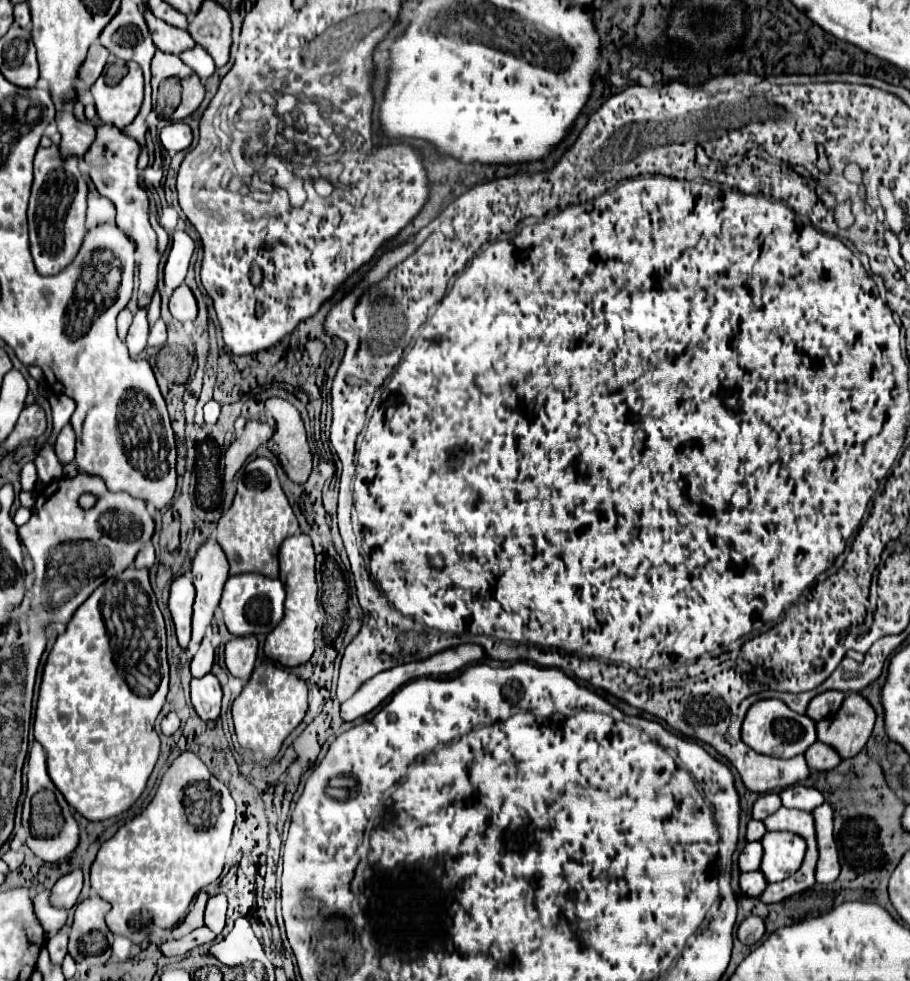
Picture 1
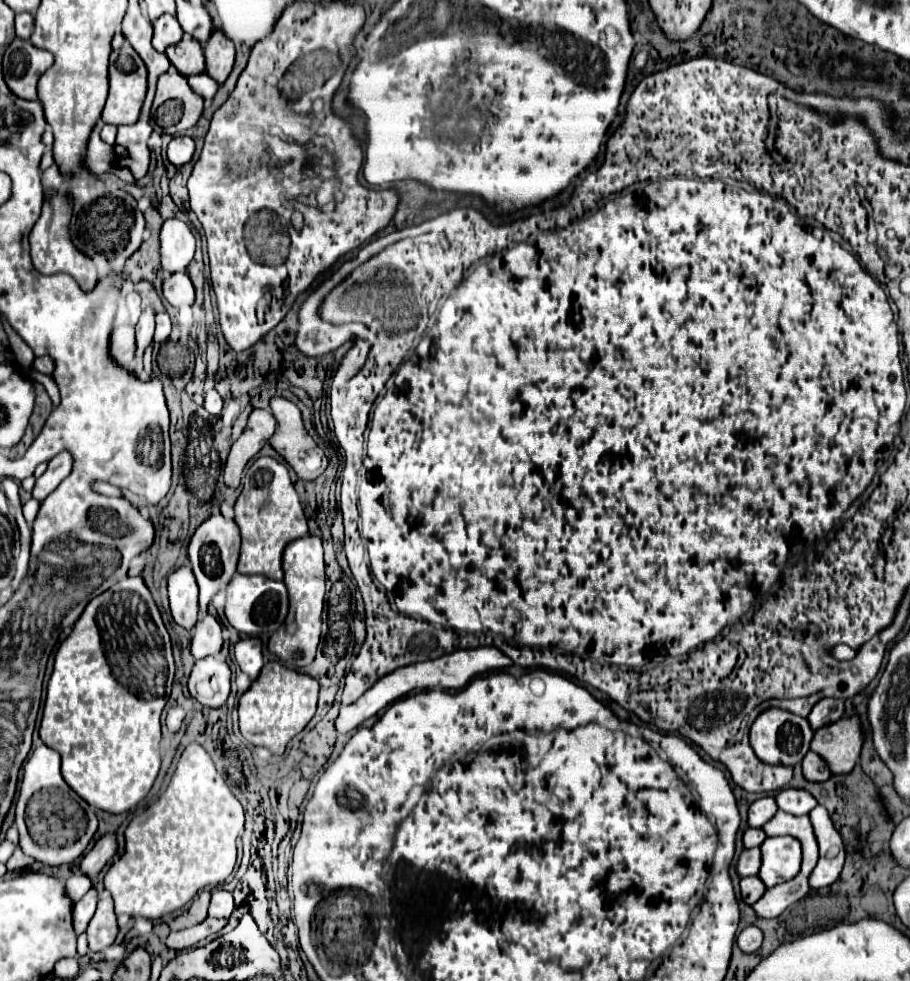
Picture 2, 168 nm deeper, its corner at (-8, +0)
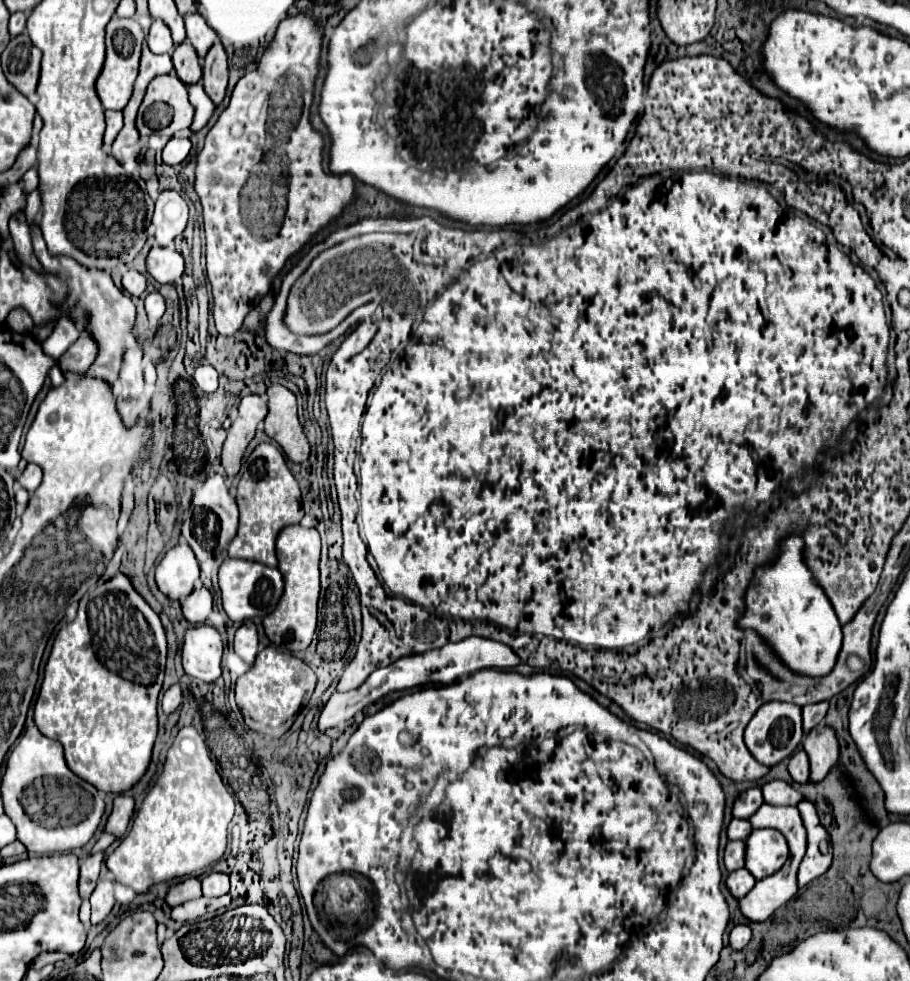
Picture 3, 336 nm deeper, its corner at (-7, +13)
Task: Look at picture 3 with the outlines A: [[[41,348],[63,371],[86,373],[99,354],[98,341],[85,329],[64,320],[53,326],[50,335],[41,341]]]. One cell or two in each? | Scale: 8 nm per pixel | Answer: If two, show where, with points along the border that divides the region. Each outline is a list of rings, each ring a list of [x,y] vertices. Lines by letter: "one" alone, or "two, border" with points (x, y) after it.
A: two, border (80, 330), (78, 337), (55, 361)

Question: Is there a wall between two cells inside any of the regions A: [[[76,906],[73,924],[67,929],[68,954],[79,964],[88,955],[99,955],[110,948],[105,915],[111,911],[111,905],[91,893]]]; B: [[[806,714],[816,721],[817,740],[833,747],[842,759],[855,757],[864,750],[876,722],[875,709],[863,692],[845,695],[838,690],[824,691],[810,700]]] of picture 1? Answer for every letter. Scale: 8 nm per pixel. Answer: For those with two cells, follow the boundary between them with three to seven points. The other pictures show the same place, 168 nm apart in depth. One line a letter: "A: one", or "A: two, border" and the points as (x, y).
A: one
B: two, border (846, 695), (834, 713), (816, 722)

